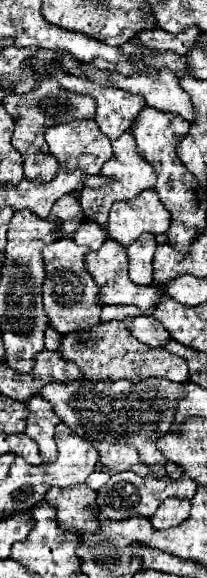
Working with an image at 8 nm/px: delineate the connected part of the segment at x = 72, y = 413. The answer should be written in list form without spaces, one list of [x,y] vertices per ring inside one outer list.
[[[148,377],[138,383],[78,381],[74,385],[46,385],[42,397],[54,405],[56,415],[70,429],[78,431],[80,437],[88,441],[118,441],[136,445],[142,462],[149,466],[158,463],[158,467],[151,467],[152,471],[158,476],[165,474],[166,460],[156,448],[156,439],[170,429],[176,413],[176,401],[184,397],[184,385],[160,377]]]

